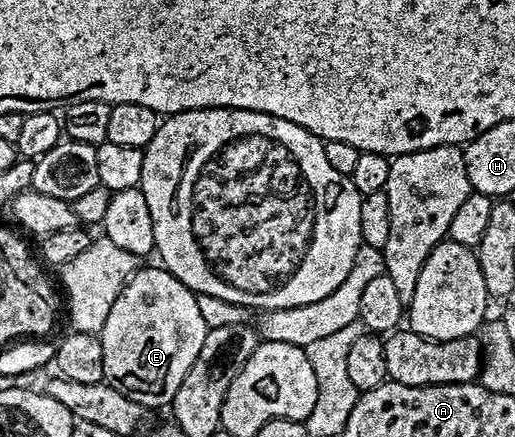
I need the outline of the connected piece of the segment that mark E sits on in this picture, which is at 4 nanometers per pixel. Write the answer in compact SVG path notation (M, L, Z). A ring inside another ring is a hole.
M137 267L114 298L98 335L102 342L104 380L145 410L171 405L182 378L194 366L209 326L202 318L197 293L167 268Z

